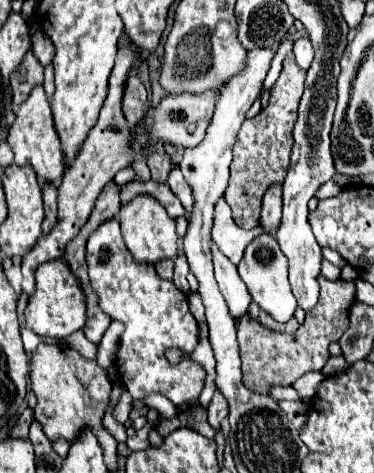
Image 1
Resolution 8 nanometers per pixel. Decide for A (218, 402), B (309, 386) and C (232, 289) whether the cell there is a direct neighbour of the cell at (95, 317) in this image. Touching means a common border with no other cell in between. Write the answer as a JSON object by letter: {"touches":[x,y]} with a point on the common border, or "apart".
{"A":"apart","B":"apart","C":"apart"}

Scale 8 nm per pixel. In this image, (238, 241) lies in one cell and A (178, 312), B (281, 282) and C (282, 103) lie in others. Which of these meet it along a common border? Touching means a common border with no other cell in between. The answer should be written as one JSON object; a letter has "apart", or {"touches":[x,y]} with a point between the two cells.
{"A":"apart","B":{"touches":[247,245]},"C":{"touches":[232,217]}}

